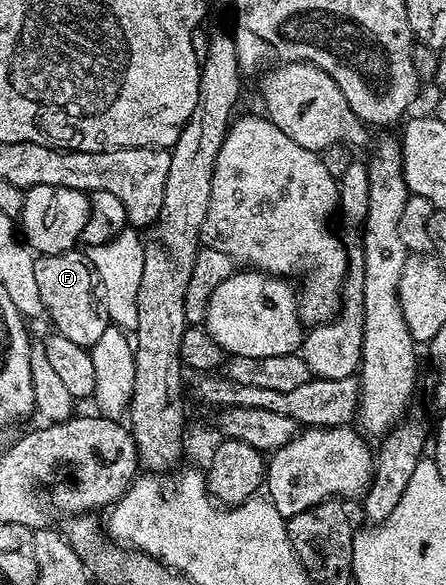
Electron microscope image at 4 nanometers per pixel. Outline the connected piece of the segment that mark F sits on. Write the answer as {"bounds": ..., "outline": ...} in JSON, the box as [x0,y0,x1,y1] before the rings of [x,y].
{"bounds":[34,248,111,348],"outline":[[[77,248],[62,254],[42,254],[34,266],[45,313],[48,320],[53,321],[52,329],[67,336],[67,340],[74,344],[91,348],[111,322],[104,313],[99,312],[99,290],[87,254]]]}

